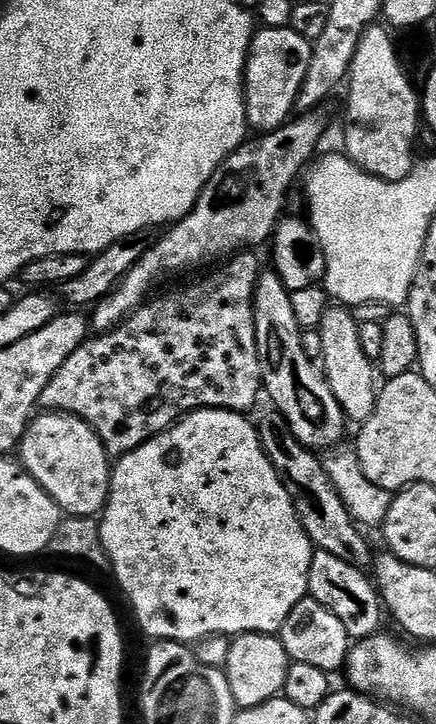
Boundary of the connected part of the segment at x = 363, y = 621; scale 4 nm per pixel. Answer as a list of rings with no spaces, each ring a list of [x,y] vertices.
[[[319,550],[312,553],[310,574],[308,575],[308,596],[317,600],[322,606],[326,606],[326,610],[330,610],[330,614],[334,614],[334,618],[338,618],[338,622],[342,622],[342,626],[346,626],[349,637],[353,641],[364,640],[367,636],[377,635],[381,631],[382,601],[380,593],[369,575],[368,578],[366,575],[368,574],[365,571],[350,566],[350,562],[342,562],[342,558],[334,558],[334,554],[326,554]]]

